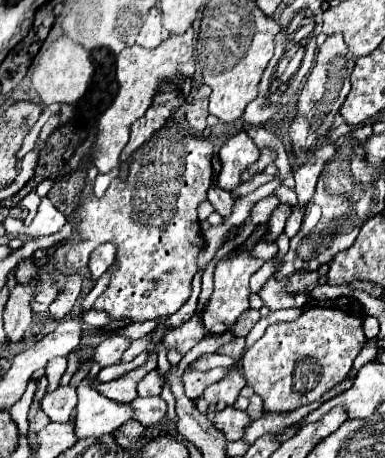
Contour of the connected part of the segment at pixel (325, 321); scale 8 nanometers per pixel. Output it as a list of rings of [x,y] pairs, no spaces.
[[[311,307],[291,323],[273,323],[265,335],[245,351],[241,359],[243,375],[265,403],[265,411],[293,411],[321,399],[333,385],[341,383],[353,359],[365,343],[363,321],[341,309]]]

